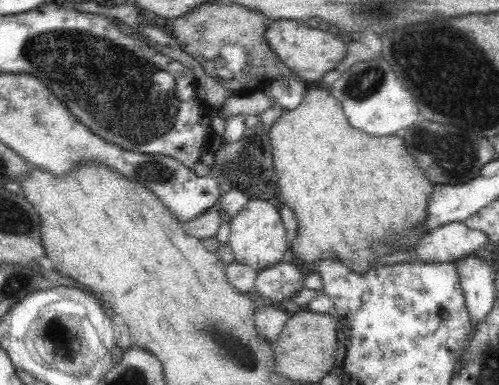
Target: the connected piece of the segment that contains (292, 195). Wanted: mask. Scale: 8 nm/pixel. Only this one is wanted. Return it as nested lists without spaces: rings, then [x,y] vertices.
[[[316,88],[308,90],[306,96],[302,98],[300,106],[289,111],[282,111],[281,116],[271,126],[269,137],[271,138],[274,170],[278,176],[277,181],[280,188],[278,198],[284,200],[285,204],[293,210],[298,224],[297,236],[291,242],[292,252],[300,260],[303,260],[307,267],[318,263],[321,258],[331,253],[350,268],[351,271],[363,275],[370,270],[370,267],[372,267],[371,264],[377,256],[390,254],[394,251],[413,250],[417,242],[428,234],[428,230],[421,230],[421,222],[425,221],[428,199],[432,194],[434,184],[427,179],[427,176],[417,166],[416,160],[408,154],[408,150],[404,146],[404,140],[392,135],[370,136],[370,134],[350,126],[347,116],[342,110],[342,105],[338,103],[338,100],[332,96],[330,91],[327,92],[326,90]]]

